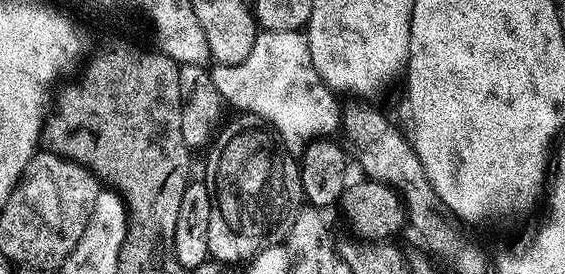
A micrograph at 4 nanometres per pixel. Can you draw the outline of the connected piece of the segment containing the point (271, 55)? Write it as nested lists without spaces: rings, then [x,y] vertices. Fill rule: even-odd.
[[[259,30],[256,40],[253,41],[252,50],[248,53],[247,57],[242,62],[238,62],[236,65],[222,65],[215,64],[211,68],[211,75],[213,77],[213,85],[216,86],[217,92],[220,93],[223,102],[234,107],[233,110],[243,114],[256,115],[267,120],[271,127],[277,132],[279,139],[281,140],[283,147],[290,152],[290,154],[299,154],[303,147],[307,145],[313,139],[327,138],[333,136],[340,127],[341,124],[341,106],[337,103],[337,96],[335,92],[323,82],[319,73],[316,71],[316,67],[312,62],[311,49],[308,48],[308,41],[305,32],[302,31],[263,31]]]

